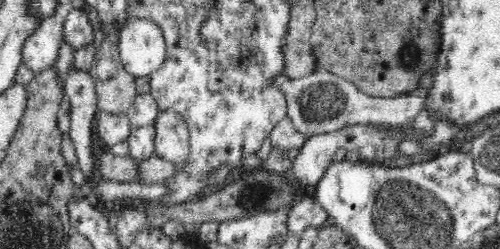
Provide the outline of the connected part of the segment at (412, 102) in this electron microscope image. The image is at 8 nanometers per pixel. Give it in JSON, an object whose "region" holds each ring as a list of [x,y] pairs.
{"region":[[[324,70],[297,79],[277,75],[273,80],[279,91],[285,94],[287,115],[292,119],[295,129],[307,139],[320,133],[339,131],[353,124],[405,125],[425,109],[425,93],[429,93],[427,88],[417,88],[403,96],[369,96],[349,79]]]}

